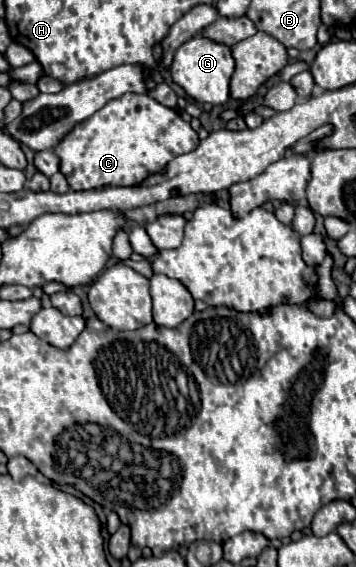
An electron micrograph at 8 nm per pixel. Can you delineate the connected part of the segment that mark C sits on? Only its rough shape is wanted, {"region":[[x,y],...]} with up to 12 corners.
{"region":[[125,93],[55,147],[69,187],[125,187],[193,151],[197,133]]}

